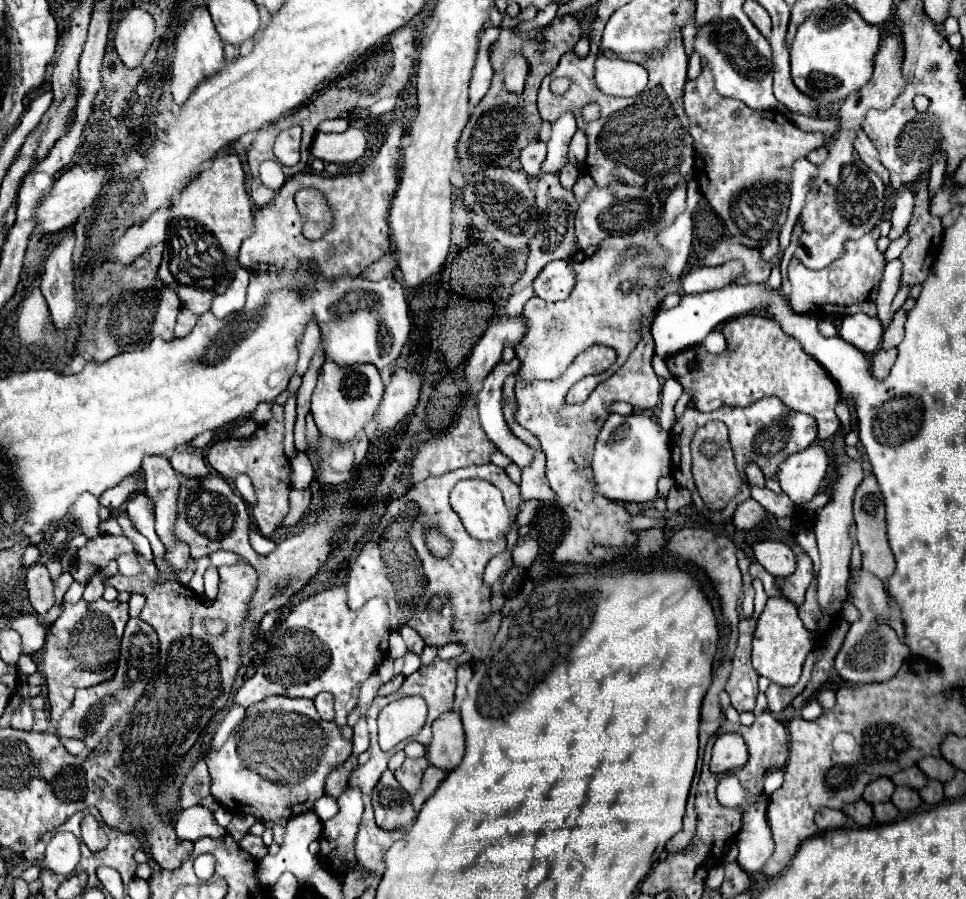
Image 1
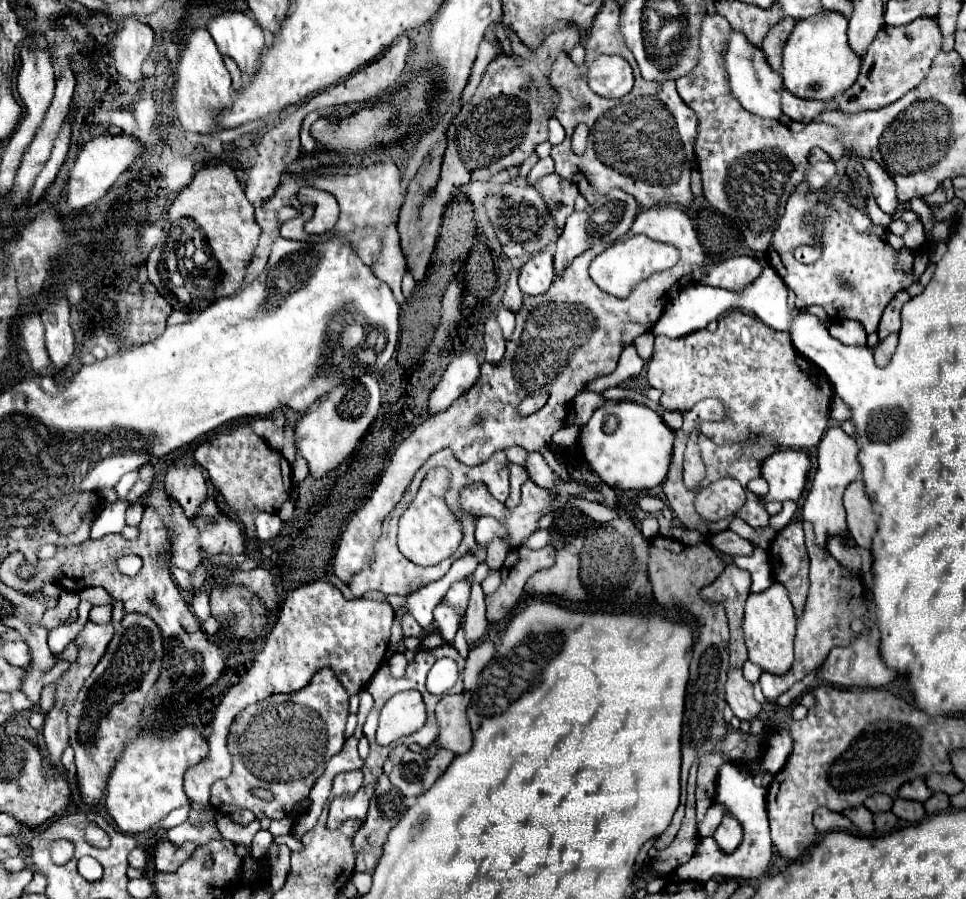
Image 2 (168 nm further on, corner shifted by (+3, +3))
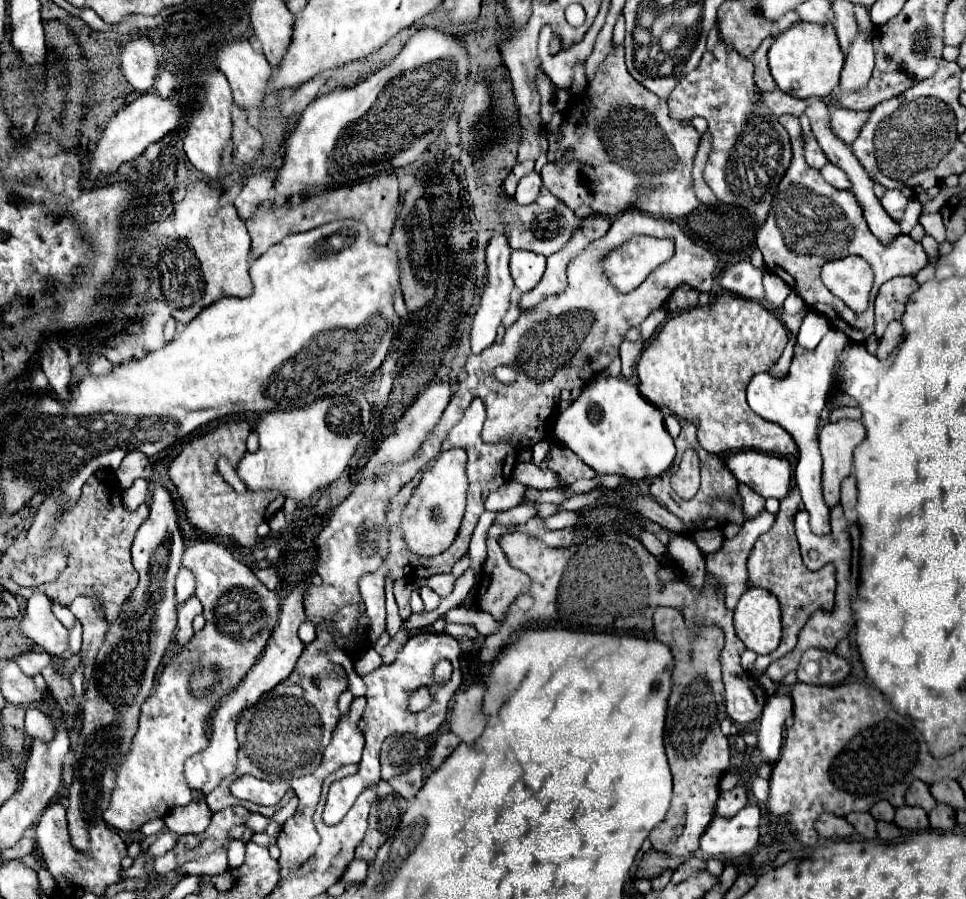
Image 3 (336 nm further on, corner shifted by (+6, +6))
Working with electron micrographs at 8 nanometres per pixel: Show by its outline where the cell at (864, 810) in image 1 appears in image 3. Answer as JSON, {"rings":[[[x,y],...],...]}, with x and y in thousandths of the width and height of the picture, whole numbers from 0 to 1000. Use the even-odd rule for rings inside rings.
{"rings":[[[879,904],[875,909],[891,931],[895,933],[908,933],[908,924],[906,924],[906,911],[900,907],[900,904]]]}

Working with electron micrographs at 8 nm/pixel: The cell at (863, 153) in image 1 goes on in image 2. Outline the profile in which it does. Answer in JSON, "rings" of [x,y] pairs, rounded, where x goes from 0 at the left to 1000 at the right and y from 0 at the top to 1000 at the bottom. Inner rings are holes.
{"rings":[[[892,178],[899,196],[901,196],[901,216],[907,220],[909,229],[913,236],[925,240],[930,231],[930,220],[928,220],[928,205],[921,200],[921,196],[905,180],[905,178]]]}

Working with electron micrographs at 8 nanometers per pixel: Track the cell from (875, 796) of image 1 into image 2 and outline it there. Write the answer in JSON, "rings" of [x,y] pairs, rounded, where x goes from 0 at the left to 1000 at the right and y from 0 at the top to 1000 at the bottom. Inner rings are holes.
{"rings":[[[905,883],[905,885],[901,885],[894,892],[894,897],[901,903],[905,903],[905,905],[909,905],[909,903],[921,903],[923,901],[923,888],[917,885],[917,883]]]}

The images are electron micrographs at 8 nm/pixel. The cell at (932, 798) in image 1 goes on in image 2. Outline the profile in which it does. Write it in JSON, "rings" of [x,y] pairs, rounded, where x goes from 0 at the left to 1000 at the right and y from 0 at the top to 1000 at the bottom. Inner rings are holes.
{"rings":[[[967,883],[963,890],[957,892],[957,899],[961,905],[967,905],[967,903],[977,903],[983,899],[983,890],[979,883]]]}

